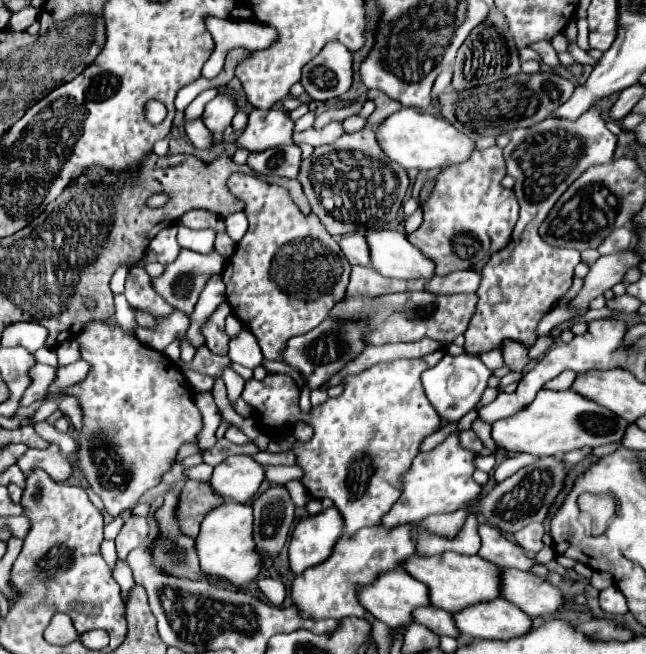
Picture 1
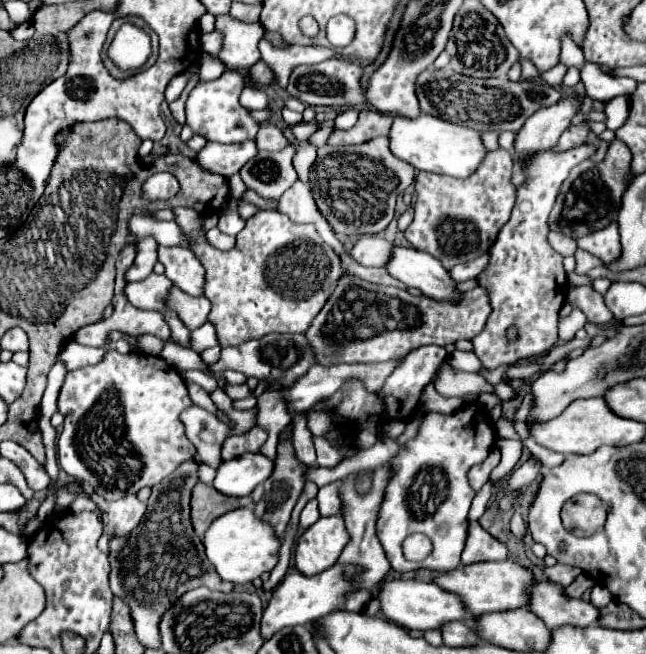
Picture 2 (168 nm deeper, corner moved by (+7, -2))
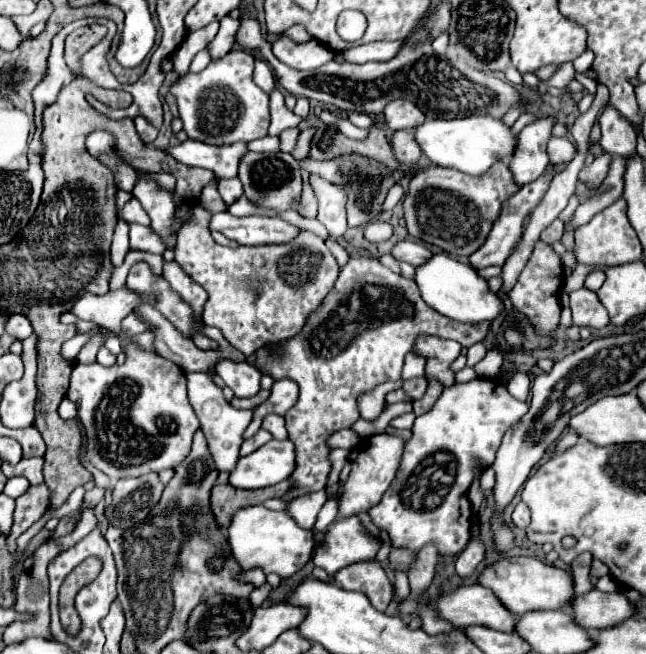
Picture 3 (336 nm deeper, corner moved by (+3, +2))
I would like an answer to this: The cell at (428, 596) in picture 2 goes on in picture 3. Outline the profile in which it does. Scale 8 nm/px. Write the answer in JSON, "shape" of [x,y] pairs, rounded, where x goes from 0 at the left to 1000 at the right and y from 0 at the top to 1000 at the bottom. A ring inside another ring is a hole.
{"shape":[[[714,894],[701,907],[689,907],[667,922],[673,922],[673,931],[680,934],[680,940],[686,940],[686,946],[714,962],[748,956],[794,968],[797,950],[803,946],[772,919],[772,913],[760,901],[748,894]]]}

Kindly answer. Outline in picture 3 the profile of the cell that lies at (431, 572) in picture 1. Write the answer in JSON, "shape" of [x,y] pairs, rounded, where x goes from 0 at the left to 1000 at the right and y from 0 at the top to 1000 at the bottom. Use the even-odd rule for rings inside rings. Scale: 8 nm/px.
{"shape":[[[779,852],[745,876],[741,891],[763,901],[766,910],[779,916],[779,925],[797,940],[813,940],[819,934],[841,931],[875,931],[884,925],[890,913],[884,876],[847,864],[828,852]]]}

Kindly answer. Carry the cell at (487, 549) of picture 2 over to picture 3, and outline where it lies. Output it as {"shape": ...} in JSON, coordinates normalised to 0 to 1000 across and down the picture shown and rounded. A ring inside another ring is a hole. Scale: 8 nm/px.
{"shape":[[[729,824],[729,830],[723,833],[723,839],[711,849],[711,855],[707,855],[707,861],[704,861],[707,879],[711,879],[714,885],[729,882],[732,873],[735,873],[735,867],[748,858],[748,852],[751,852],[751,836],[748,836],[748,830],[738,827],[738,824]]]}

